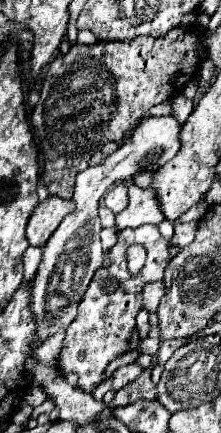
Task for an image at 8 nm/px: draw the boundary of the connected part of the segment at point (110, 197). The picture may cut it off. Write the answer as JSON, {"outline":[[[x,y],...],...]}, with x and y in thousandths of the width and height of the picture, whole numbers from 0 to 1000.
{"outline":[[[566,425],[511,430],[511,434],[475,448],[466,467],[475,467],[475,476],[484,476],[502,490],[520,490],[520,494],[548,490],[548,485],[575,476],[575,430],[566,430]]]}

